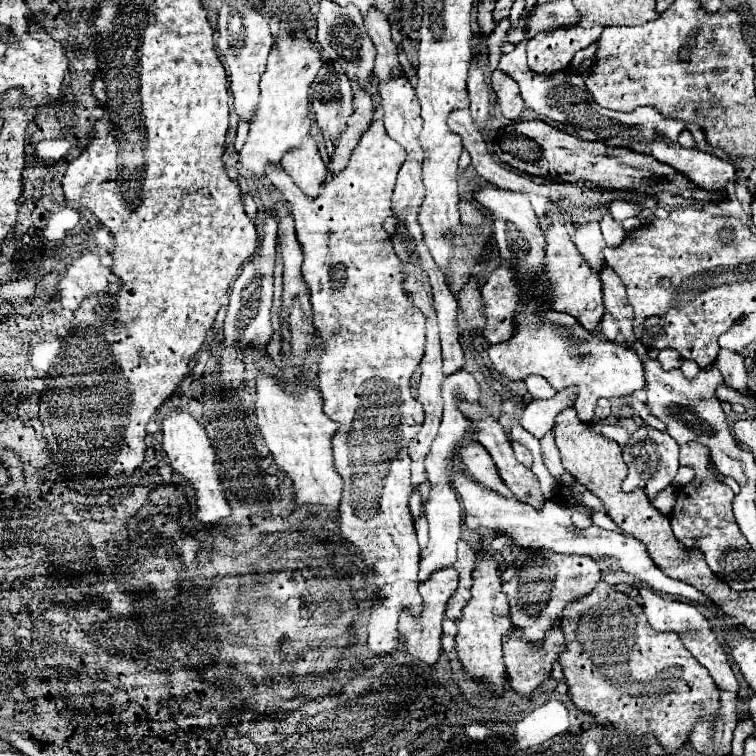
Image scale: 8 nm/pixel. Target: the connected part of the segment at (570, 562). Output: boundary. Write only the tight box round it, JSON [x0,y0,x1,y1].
[503,551,601,641]

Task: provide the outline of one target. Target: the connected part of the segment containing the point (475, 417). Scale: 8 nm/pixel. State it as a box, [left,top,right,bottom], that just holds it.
[459,397,545,509]

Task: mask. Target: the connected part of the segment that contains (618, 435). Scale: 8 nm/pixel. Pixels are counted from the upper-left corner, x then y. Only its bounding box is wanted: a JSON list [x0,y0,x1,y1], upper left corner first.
[597,425,629,447]

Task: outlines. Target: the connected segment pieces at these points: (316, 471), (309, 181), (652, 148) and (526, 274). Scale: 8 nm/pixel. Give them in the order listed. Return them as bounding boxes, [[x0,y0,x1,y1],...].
[[255,371,343,521],[281,135,327,197],[629,137,737,191],[473,185,545,283]]

